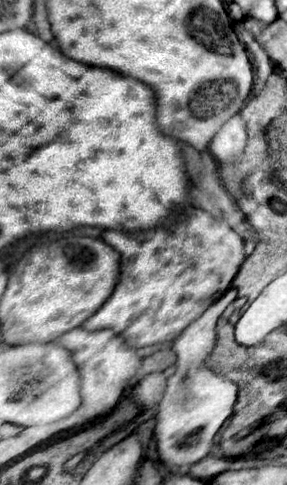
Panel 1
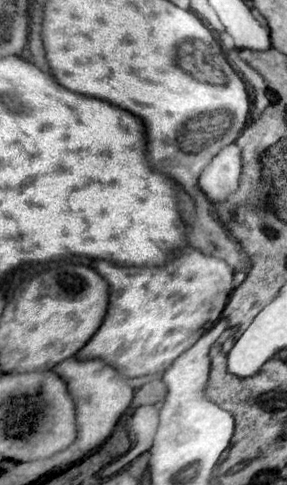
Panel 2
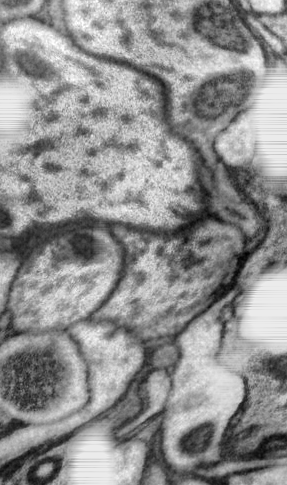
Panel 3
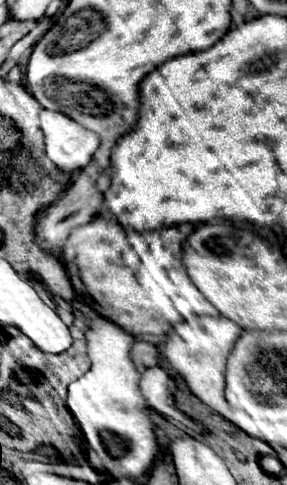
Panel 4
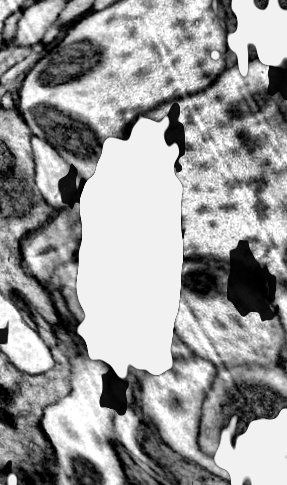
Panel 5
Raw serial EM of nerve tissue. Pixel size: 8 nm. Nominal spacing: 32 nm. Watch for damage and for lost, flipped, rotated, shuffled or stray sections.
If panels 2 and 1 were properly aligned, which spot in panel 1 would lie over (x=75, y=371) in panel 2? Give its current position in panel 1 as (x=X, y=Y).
(x=81, y=341)

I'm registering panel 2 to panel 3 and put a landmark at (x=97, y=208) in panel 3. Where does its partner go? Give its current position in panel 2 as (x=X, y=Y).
(x=82, y=245)

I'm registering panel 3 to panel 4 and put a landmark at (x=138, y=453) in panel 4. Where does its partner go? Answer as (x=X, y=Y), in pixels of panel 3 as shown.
(x=174, y=452)

